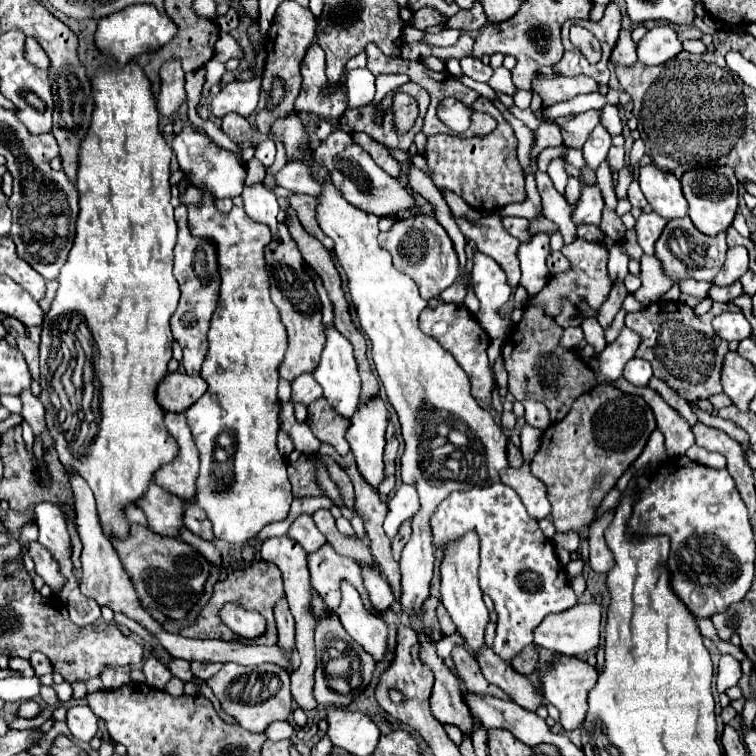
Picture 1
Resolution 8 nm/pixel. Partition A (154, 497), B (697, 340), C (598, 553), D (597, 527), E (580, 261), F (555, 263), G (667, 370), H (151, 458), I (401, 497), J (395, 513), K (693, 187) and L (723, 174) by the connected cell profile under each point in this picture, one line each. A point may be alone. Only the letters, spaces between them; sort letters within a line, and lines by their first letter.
A
B G
C D
E
F
H
I J
K L

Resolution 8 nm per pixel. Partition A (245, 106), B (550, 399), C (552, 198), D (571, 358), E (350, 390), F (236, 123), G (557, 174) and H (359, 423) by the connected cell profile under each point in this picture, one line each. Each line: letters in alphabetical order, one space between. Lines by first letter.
A
B D
C
E
F
G
H

